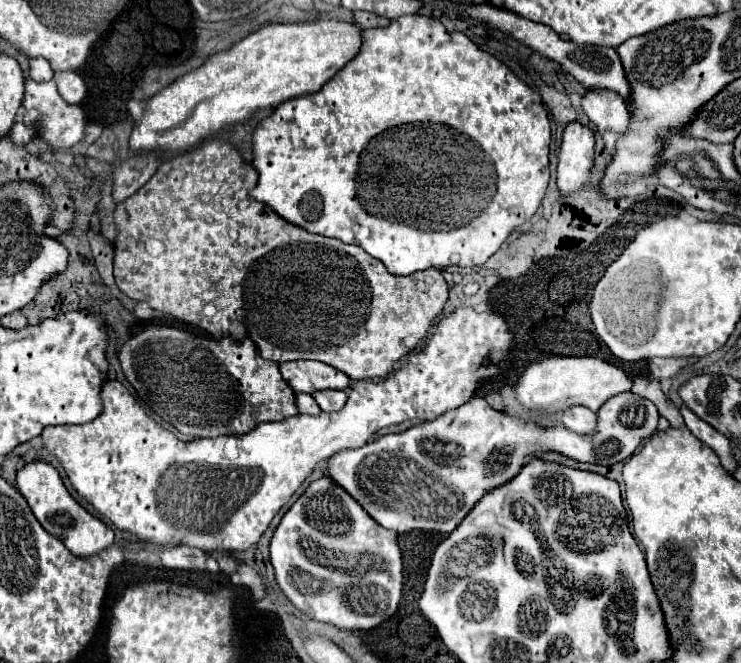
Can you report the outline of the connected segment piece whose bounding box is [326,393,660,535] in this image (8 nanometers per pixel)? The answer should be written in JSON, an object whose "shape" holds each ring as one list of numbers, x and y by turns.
{"shape":[[622,393,608,399,600,407,594,435,576,437,576,433,566,429,564,425,540,427,532,421,504,415,502,411,492,409,484,397,472,397,468,403,460,405,454,411,446,411,430,423,420,423,398,435,382,435,380,439,374,439,360,449,334,453,326,463,326,475,338,487,350,493,350,497,354,497,366,509,366,513,370,513,370,517,378,521,378,525,394,533,408,533,412,529,418,529,450,535,488,491,506,485,520,473,526,457,538,457,544,451,554,451,574,461,614,465,628,459,644,439,656,433,658,419,660,415,652,401,636,393]]}

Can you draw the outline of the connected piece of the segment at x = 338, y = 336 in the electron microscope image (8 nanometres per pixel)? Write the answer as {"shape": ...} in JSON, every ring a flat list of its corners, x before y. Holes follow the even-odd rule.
{"shape":[[210,139,208,143,204,143,202,147,178,155,172,161,166,161,158,167,158,171,154,173,154,177,142,185,134,195,130,195,126,201,118,203,114,219,118,225,118,235,114,241,114,279,116,285,120,287,122,293,126,293,130,299,134,301,146,301,152,309,168,313,172,317,176,317,178,321,184,321,188,325,200,327,206,333,210,333,214,339,226,337,230,335,230,325,232,321,240,321,246,327,246,335,254,341,254,345,258,347,260,355,266,359,272,359,276,363,280,361,296,361,296,359,314,359,314,361,322,361,342,373,346,373,350,379,360,381,360,379,384,379,386,375,392,373,394,365,398,363,400,357,408,355,430,331,432,321,442,313,444,303,448,301,448,285,442,277,442,271,438,269,428,269,422,273,412,273,406,277,396,277,392,273,388,273,388,269,374,257,366,255,362,247,358,245,346,245,338,239,330,239,330,237,320,237,314,233,308,233,306,229,298,229,296,225,286,223,284,219,280,219,276,213,272,213,266,205,254,201,248,191,256,185,258,173,242,161,240,153,236,151,236,147,232,147,226,141,220,139],[146,241,160,241,162,243,162,253,148,253,146,251]]}

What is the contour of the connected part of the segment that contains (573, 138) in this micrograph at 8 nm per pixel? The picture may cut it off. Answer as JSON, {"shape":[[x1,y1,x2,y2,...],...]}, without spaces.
{"shape":[[572,121,566,125,558,153,558,189,562,193,578,191,590,175,594,163,594,133,588,125]]}

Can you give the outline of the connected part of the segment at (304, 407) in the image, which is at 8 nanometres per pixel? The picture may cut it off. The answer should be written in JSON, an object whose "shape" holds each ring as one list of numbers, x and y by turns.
{"shape":[[306,393,296,395,296,407,298,407,298,413,308,413,308,415,318,415,320,413,318,403,312,399,312,395,306,395]]}

